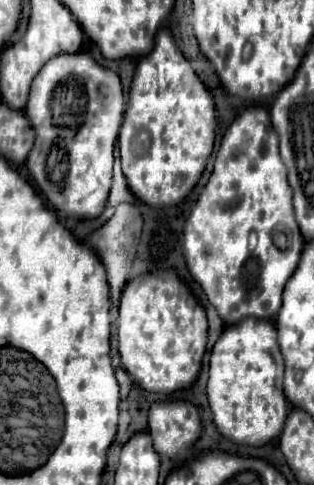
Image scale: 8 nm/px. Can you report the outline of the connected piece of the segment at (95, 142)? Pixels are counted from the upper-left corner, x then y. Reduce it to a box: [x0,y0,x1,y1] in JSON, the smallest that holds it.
[24,53,124,219]

